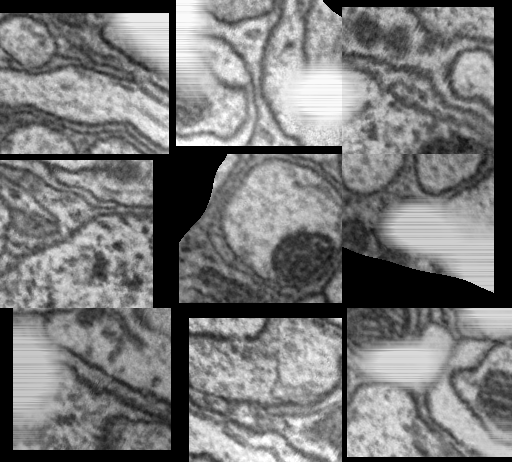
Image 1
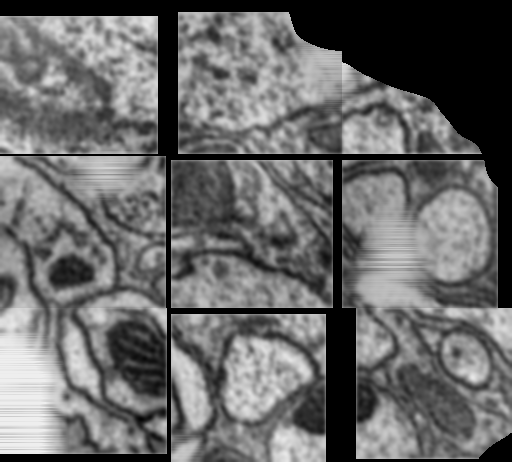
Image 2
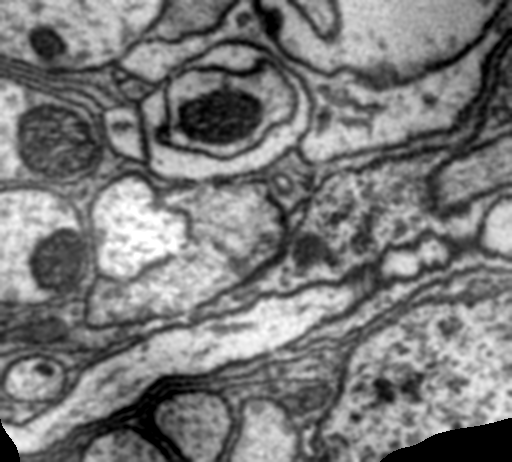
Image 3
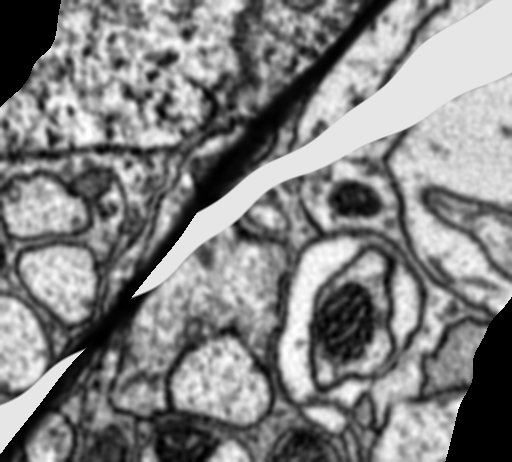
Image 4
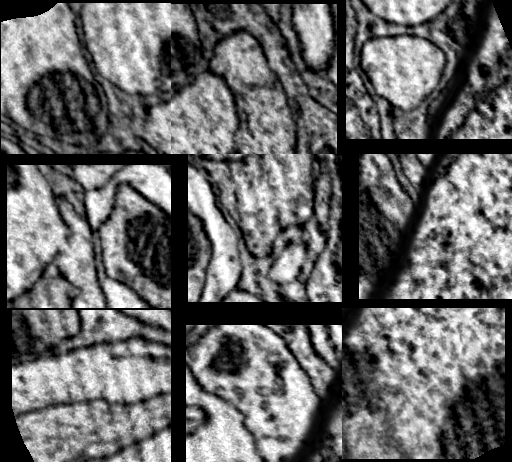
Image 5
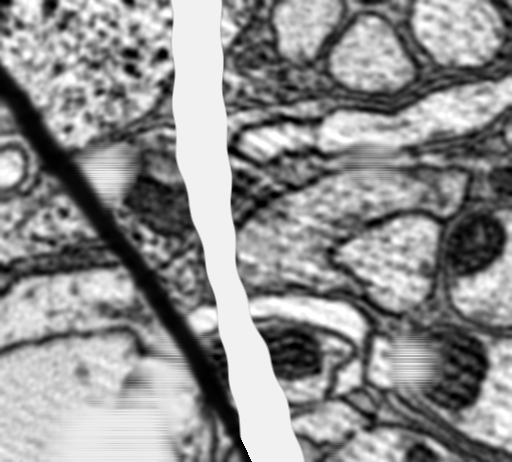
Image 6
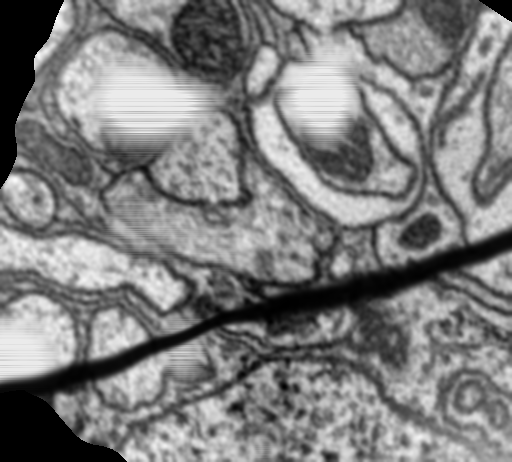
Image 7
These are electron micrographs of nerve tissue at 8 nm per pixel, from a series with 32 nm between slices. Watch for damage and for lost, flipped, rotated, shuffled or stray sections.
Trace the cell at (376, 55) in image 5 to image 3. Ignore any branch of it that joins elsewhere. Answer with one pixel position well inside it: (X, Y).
(196, 423)

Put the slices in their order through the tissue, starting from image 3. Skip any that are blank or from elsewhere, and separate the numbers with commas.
3, 1, 6, 7, 4, 2, 5

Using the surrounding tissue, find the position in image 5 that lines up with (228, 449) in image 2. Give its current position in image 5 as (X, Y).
(112, 128)

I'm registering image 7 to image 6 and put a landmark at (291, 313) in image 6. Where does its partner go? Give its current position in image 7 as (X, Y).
(309, 174)

